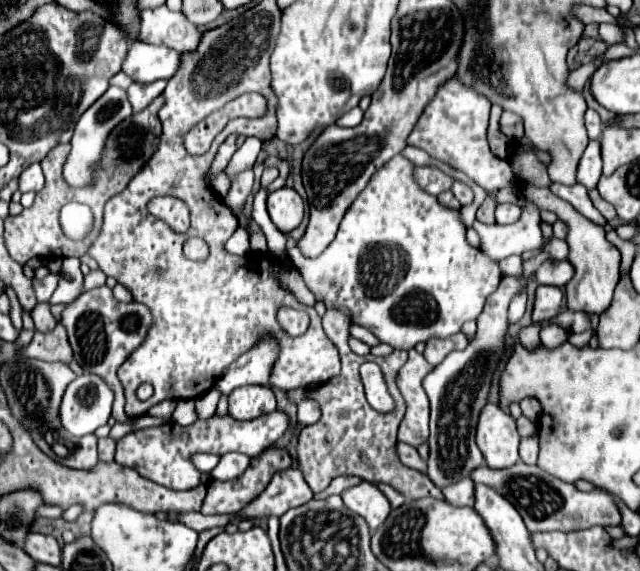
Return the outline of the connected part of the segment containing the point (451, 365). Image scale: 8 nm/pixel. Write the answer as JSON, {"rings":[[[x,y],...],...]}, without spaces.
{"rings":[[[540,251],[532,259],[522,263],[522,275],[506,275],[500,281],[500,287],[488,297],[484,311],[478,317],[476,339],[468,343],[464,351],[452,351],[446,359],[426,375],[424,391],[430,399],[430,459],[428,459],[428,477],[438,485],[446,487],[462,477],[468,477],[472,469],[482,463],[482,453],[476,445],[476,425],[480,411],[488,403],[492,377],[498,369],[498,363],[508,357],[506,351],[506,331],[508,331],[508,305],[510,301],[528,287],[528,279],[534,277],[538,267],[548,261],[550,255]]]}

